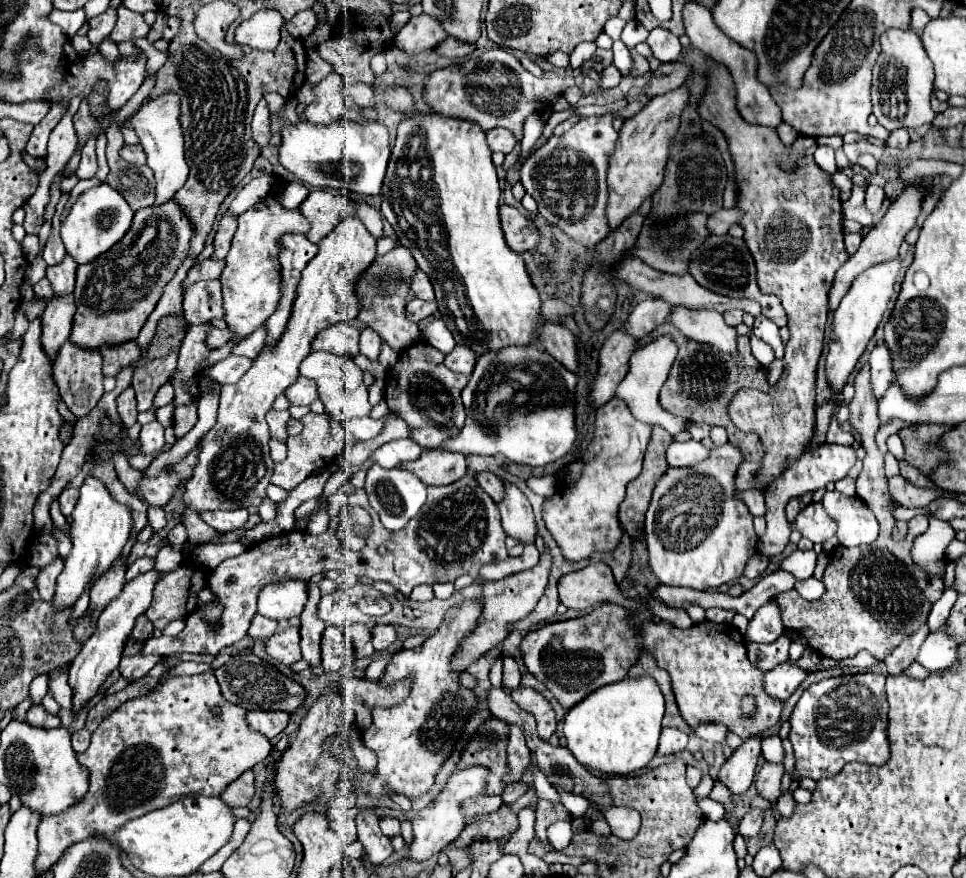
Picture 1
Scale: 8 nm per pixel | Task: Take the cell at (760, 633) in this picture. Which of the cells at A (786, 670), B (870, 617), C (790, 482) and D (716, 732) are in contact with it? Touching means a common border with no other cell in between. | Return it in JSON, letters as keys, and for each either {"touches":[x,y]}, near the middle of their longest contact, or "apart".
{"A":"apart","B":{"touches":[780,613]},"C":"apart","D":"apart"}

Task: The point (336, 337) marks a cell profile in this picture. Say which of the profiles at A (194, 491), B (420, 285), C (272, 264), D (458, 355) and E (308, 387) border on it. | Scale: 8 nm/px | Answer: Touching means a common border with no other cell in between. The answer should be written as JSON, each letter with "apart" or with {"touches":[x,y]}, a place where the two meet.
{"A":{"touches":[326,328]},"B":"apart","C":"apart","D":"apart","E":"apart"}

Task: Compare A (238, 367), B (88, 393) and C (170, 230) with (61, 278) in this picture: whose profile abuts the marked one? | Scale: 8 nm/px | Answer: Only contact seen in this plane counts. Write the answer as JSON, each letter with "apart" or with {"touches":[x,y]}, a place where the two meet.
{"A":"apart","B":"apart","C":{"touches":[75,279]}}

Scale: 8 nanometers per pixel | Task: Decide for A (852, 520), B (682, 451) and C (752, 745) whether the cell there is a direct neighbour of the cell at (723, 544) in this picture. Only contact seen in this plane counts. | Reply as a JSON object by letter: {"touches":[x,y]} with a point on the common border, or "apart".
{"A":"apart","B":{"touches":[692,466]},"C":"apart"}

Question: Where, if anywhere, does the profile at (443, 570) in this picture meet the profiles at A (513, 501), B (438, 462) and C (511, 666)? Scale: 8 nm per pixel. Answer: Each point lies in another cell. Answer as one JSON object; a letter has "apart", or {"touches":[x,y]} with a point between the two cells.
{"A":{"touches":[500,520]},"B":{"touches":[448,484]},"C":"apart"}

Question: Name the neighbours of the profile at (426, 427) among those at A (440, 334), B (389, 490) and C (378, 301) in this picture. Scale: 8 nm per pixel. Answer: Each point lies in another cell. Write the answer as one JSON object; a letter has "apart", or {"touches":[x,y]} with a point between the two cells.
{"A":{"touches":[434,347]},"B":"apart","C":{"touches":[410,345]}}

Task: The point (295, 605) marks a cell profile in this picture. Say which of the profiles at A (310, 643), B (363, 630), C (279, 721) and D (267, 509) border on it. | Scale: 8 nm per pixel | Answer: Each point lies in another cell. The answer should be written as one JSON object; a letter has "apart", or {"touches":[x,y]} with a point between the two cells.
{"A":{"touches":[306,602]},"B":"apart","C":"apart","D":"apart"}

